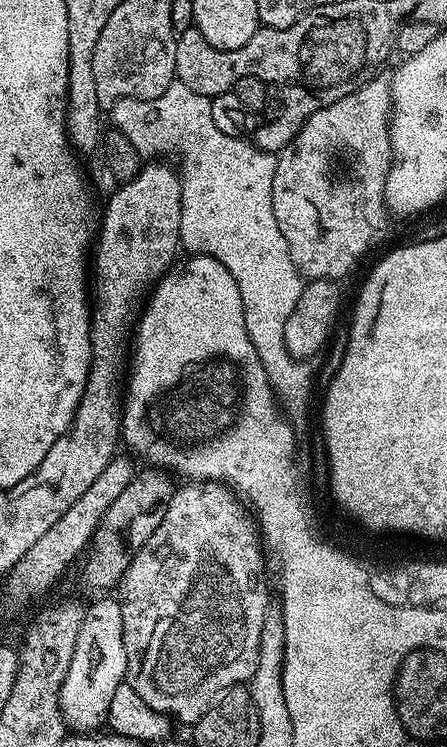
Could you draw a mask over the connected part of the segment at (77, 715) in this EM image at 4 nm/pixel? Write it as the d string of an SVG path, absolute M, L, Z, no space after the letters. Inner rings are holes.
M119 599L100 600L97 604L88 604L84 613L84 621L78 634L78 642L74 646L74 654L70 658L70 666L66 678L60 687L60 712L64 715L64 723L72 730L96 730L108 718L110 698L114 698L114 690L125 683L128 674L126 662L126 646L122 642L122 610Z

